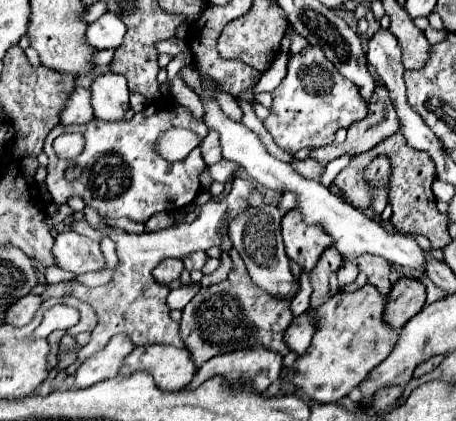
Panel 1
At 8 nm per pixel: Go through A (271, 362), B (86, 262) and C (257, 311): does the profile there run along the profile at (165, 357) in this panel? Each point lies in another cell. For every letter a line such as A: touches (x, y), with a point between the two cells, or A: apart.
A: touches (192, 377)
B: apart
C: touches (191, 357)

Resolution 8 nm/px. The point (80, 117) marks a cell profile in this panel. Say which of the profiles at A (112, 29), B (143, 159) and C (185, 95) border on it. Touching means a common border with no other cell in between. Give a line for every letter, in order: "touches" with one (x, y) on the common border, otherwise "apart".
A: apart
B: touches (76, 123)
C: apart

